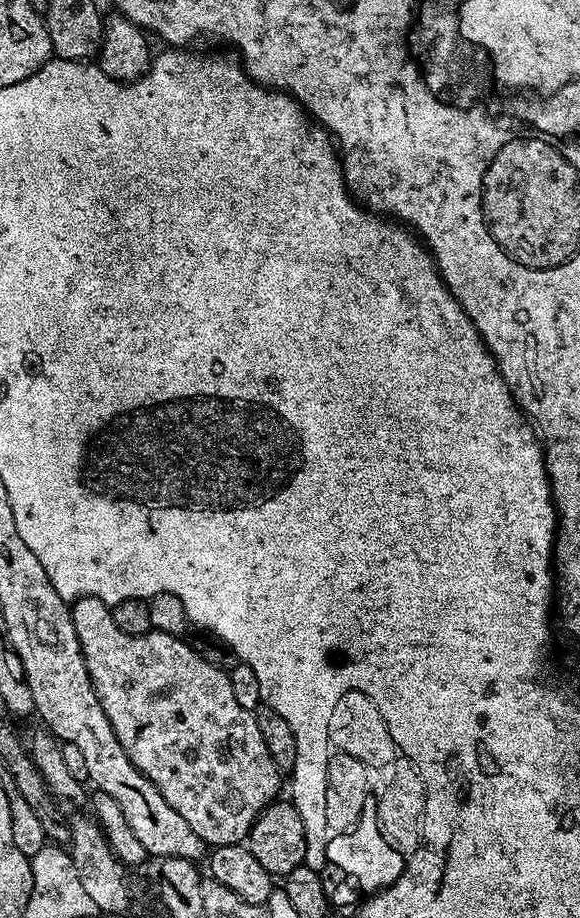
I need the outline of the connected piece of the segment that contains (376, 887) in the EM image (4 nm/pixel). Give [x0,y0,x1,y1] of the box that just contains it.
[327,795,406,892]

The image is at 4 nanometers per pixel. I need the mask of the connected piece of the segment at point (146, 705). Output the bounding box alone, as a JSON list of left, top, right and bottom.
[72,596,282,846]

